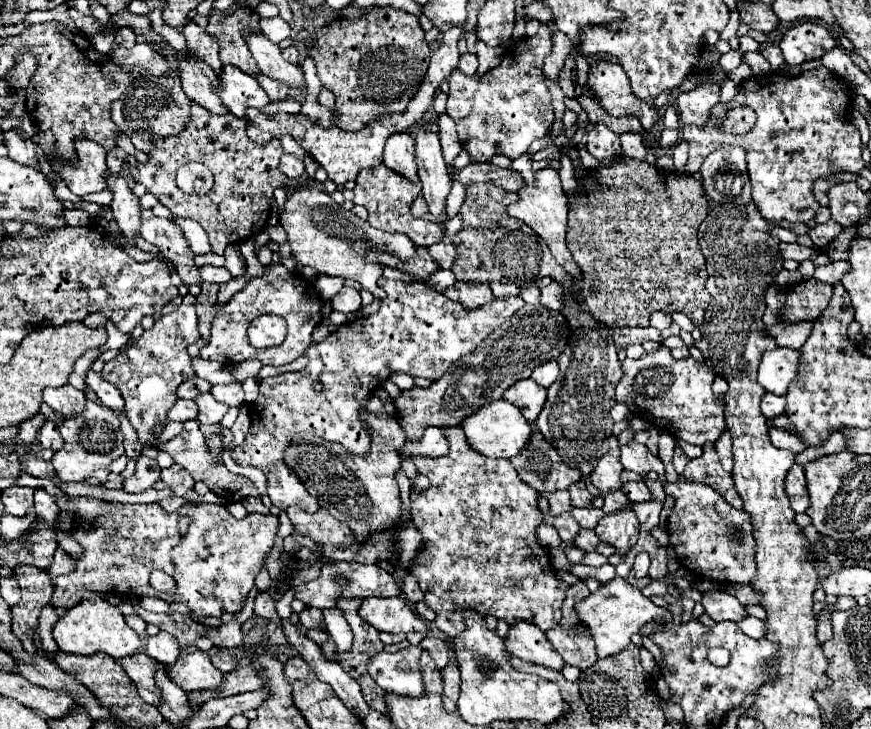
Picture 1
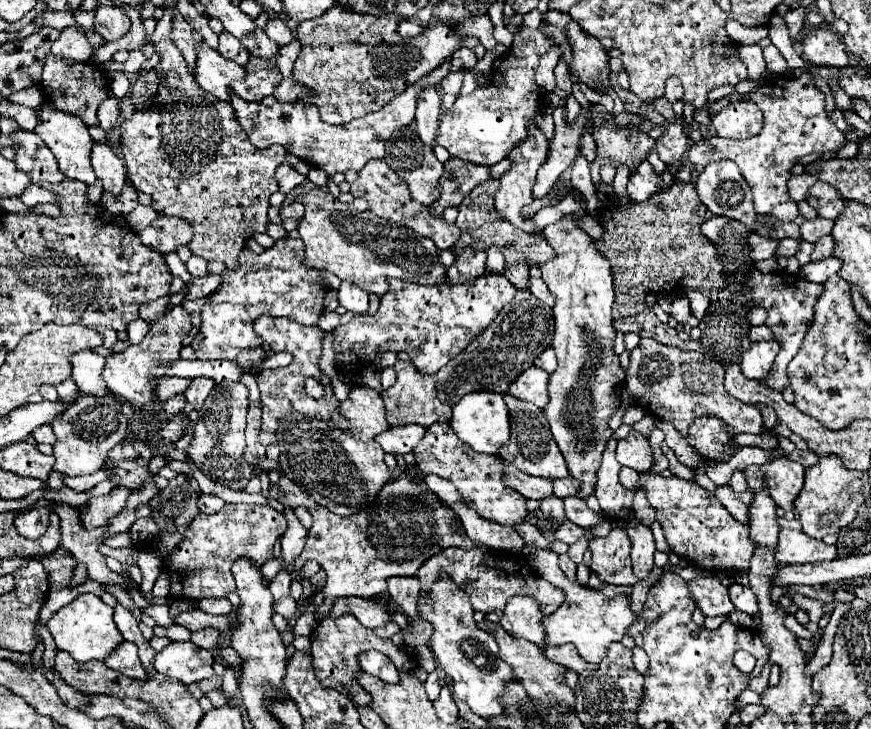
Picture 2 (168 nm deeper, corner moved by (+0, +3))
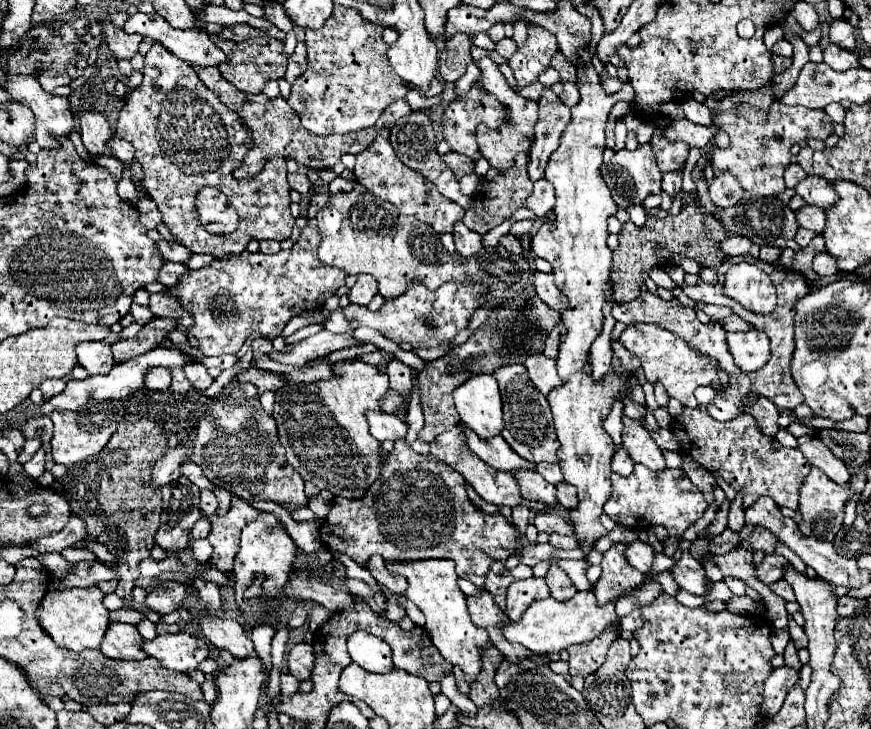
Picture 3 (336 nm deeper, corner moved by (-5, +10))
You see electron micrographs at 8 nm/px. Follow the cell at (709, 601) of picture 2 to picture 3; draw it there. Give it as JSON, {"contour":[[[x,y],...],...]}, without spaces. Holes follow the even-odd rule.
{"contour":[[[683,551],[681,559],[675,563],[671,573],[673,573],[677,585],[687,589],[689,593],[693,593],[697,597],[707,597],[711,593],[709,579],[705,575],[703,565],[689,551]]]}

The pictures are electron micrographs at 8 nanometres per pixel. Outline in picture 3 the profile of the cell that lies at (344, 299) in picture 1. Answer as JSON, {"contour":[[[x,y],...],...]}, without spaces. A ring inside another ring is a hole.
{"contour":[[[359,275],[357,283],[351,287],[349,301],[357,303],[357,305],[369,305],[369,301],[373,299],[375,293],[377,293],[375,279],[371,275]]]}

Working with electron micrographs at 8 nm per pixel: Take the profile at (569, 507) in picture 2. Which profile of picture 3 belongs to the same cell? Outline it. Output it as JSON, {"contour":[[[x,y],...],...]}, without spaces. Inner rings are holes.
{"contour":[[[559,483],[557,485],[557,499],[565,509],[575,509],[577,507],[577,491],[569,483]]]}

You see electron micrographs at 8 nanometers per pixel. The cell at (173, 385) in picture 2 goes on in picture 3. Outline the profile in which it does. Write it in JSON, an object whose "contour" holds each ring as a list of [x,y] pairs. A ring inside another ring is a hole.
{"contour":[[[151,369],[151,373],[145,375],[145,387],[153,391],[163,391],[169,389],[171,385],[171,373],[167,369]]]}

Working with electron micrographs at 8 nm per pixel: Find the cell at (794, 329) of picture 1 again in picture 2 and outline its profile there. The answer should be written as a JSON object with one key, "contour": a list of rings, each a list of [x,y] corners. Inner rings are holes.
{"contour":[[[762,324],[762,326],[752,326],[752,328],[748,330],[748,338],[750,338],[752,342],[756,342],[756,340],[774,340],[770,328],[764,326],[764,324]]]}

